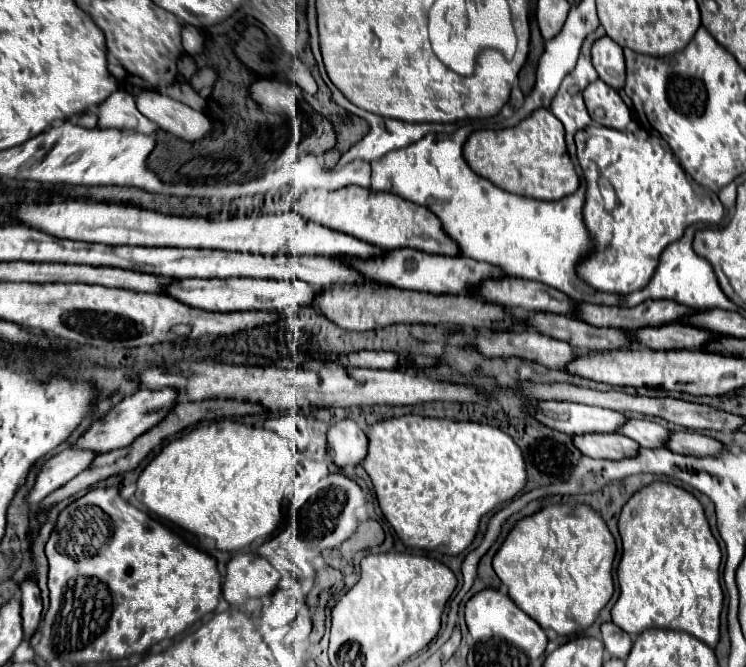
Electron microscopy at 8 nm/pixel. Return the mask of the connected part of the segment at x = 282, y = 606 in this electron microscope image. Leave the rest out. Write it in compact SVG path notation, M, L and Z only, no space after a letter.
M295 581L289 589L275 589L271 595L271 605L265 607L259 615L259 621L269 627L283 627L289 625L295 613L305 605L305 595Z

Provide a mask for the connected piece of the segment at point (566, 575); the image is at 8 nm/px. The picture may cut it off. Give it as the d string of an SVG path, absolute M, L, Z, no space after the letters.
M549 505L531 517L521 519L493 557L497 577L507 585L509 597L535 619L543 629L553 629L559 635L579 635L593 625L599 611L613 597L613 559L617 545L605 521L587 505Z

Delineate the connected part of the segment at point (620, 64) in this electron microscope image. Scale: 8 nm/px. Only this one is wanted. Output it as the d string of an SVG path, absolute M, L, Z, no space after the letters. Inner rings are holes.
M601 37L593 43L593 67L599 79L605 81L615 91L625 85L625 57L623 49L609 37Z

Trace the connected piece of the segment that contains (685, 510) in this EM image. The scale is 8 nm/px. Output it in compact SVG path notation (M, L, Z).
M651 483L647 487L643 487L641 491L637 491L627 505L621 511L619 517L619 531L621 531L621 539L623 539L623 557L619 563L619 585L621 585L621 595L611 611L613 615L613 623L619 625L623 631L627 631L631 637L641 635L645 629L673 629L673 631L685 631L689 635L695 635L699 641L711 645L715 649L715 645L719 643L719 627L721 627L721 609L723 609L723 591L721 591L721 583L719 583L719 565L721 565L721 549L717 539L713 537L709 523L705 519L703 507L701 503L685 489L671 485L671 483Z

